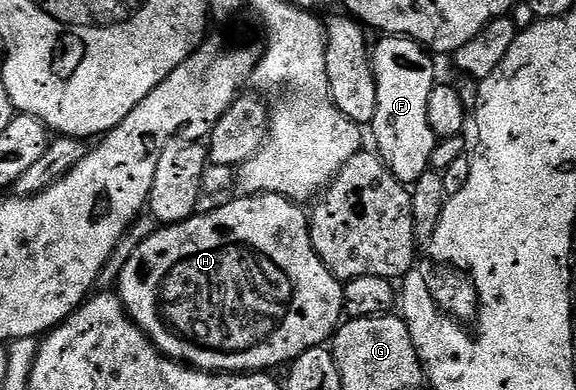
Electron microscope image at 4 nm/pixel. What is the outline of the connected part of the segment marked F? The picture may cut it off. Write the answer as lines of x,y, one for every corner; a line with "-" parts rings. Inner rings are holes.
381,37
378,43
371,51
371,58
373,60
373,76
377,82
377,104
375,105
375,117
371,124
371,130
373,130
373,143
376,154
380,155
381,160
385,162
385,168
393,174
393,176
399,180
400,183
406,185
412,185
419,181
419,177
423,177
425,171
430,170
431,153
434,153
435,147
439,142
436,133
431,129
431,121
427,121
427,97
431,97
431,89
435,86
435,78
433,79
433,63
431,60
430,52
426,51
420,43
417,43
413,39
407,39
404,37

